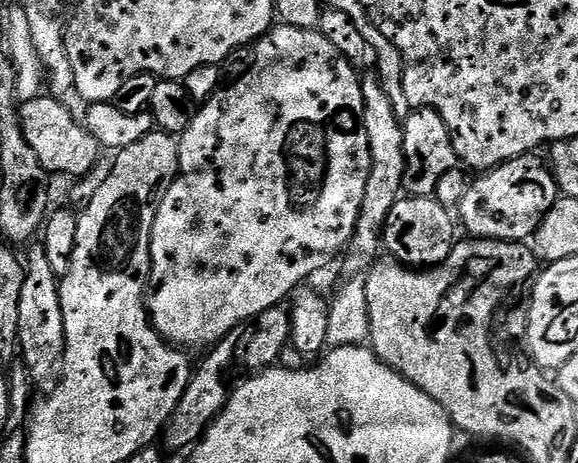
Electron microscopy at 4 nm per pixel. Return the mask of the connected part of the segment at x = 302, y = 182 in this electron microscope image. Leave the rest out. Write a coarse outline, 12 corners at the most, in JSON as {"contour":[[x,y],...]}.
{"contour":[[277,25],[179,137],[149,317],[212,348],[348,248],[354,60]]}

